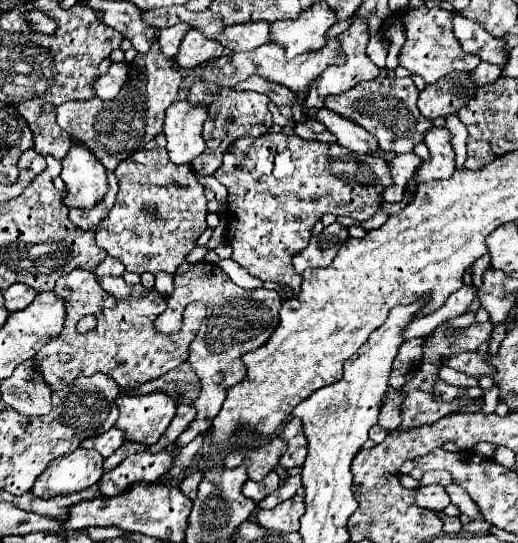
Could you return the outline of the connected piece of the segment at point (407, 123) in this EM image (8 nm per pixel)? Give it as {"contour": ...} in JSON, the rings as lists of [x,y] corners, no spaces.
{"contour":[[[377,77],[373,81],[359,83],[351,91],[345,91],[339,95],[327,95],[325,107],[335,111],[337,115],[365,127],[371,135],[377,137],[379,147],[383,151],[411,153],[413,147],[423,141],[425,131],[431,129],[431,121],[425,119],[417,109],[417,97],[419,97],[419,89],[415,87],[411,77],[405,77],[405,79]]]}

